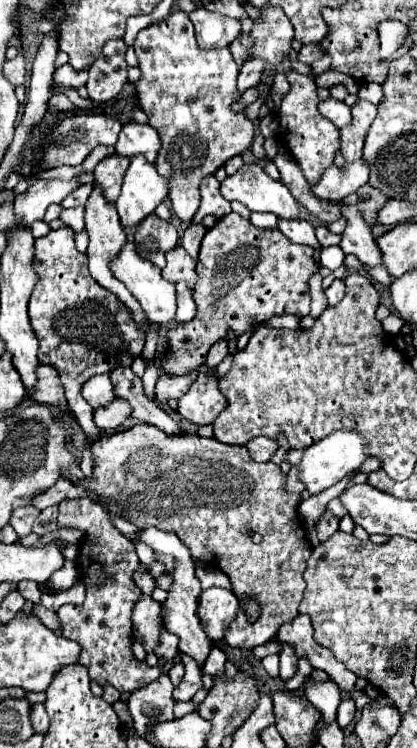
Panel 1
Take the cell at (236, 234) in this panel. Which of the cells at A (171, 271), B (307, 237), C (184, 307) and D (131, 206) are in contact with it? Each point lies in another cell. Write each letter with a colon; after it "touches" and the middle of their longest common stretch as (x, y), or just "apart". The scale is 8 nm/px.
A: touches (196, 273)
B: touches (292, 241)
C: touches (195, 308)
D: apart

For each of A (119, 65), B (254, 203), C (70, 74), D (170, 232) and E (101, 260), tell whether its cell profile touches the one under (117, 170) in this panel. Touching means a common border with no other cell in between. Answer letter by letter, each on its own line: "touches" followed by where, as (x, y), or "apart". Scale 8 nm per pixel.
A: apart
B: apart
C: apart
D: apart
E: touches (103, 194)

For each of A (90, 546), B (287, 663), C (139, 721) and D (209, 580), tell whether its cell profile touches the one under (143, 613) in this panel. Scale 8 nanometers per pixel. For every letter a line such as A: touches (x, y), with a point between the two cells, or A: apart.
A: touches (131, 617)
B: apart
C: apart
D: apart

